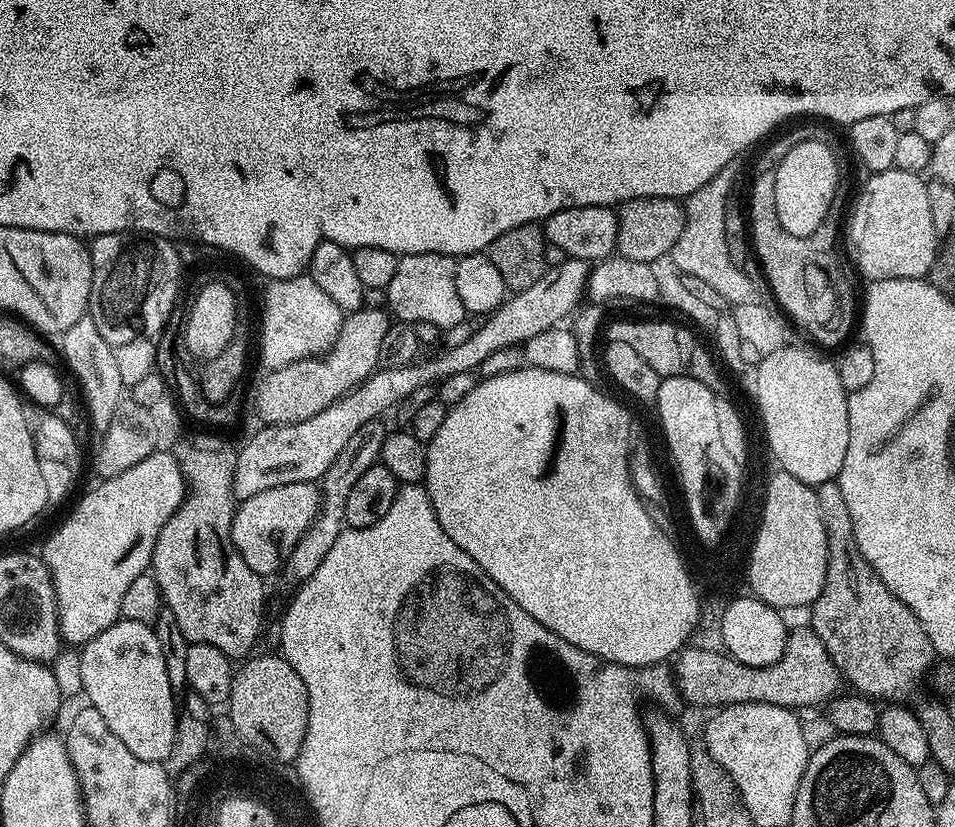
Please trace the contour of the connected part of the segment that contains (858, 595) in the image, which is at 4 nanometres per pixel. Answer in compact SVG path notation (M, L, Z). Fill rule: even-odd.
M831 480L815 485L815 489L818 514L826 526L828 561L822 594L810 605L810 626L822 638L822 646L826 646L826 654L838 666L841 677L847 683L849 680L859 695L876 702L908 702L924 675L933 671L932 660L937 659L934 646L910 606L898 599L862 558L839 483Z

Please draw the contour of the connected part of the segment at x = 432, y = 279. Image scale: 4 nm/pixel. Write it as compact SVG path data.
M410 252L401 255L398 270L394 270L394 279L386 290L387 311L397 321L411 325L427 321L443 330L462 322L466 313L454 283L455 269L456 260L441 252Z

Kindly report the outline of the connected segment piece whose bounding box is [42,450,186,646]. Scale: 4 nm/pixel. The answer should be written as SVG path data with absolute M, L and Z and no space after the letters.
M163 450L151 452L149 456L142 458L142 462L138 462L138 466L130 466L130 470L122 470L122 474L101 479L99 483L100 485L97 488L90 489L73 506L72 513L49 534L48 541L44 544L44 552L42 551L43 562L48 567L49 574L52 575L52 585L56 595L56 609L58 610L58 622L60 623L60 639L65 645L86 645L94 638L98 638L98 634L102 634L102 630L106 630L111 624L115 624L117 620L121 619L122 597L126 595L126 589L134 583L134 578L145 575L149 571L152 555L154 554L154 546L158 542L158 534L162 530L162 526L166 526L166 522L175 514L178 506L186 499L186 493L184 493L186 481L177 457L172 452L170 454L163 452Z

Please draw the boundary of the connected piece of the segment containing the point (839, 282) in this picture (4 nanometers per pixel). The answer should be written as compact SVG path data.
M764 172L752 184L748 192L748 204L746 203L746 227L750 233L750 248L760 259L760 268L772 287L771 295L777 305L787 315L793 325L804 327L820 344L843 345L849 339L848 331L852 328L852 292L848 289L848 280L836 261L836 220L835 215L830 214L809 236L795 236L786 234L778 222L778 214L774 206L774 186L772 185L773 173Z

